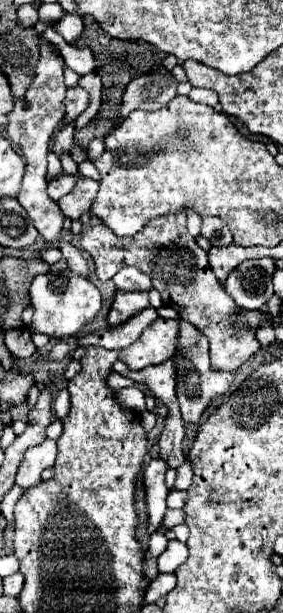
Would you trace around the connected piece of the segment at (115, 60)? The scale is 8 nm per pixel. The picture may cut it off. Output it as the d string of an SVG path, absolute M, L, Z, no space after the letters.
M84 17L84 31L80 35L80 39L76 41L78 47L88 47L94 53L94 61L96 61L96 69L94 73L100 75L100 79L104 79L104 91L106 91L106 101L100 107L100 121L104 121L106 117L112 121L118 117L120 111L120 97L124 93L124 87L136 79L138 75L144 75L152 69L158 69L162 65L162 59L166 57L162 51L158 51L154 45L148 45L144 41L118 41L112 39L110 35L106 35L98 23L90 17Z

